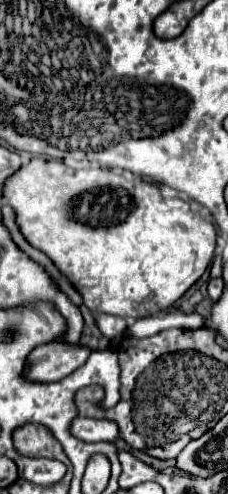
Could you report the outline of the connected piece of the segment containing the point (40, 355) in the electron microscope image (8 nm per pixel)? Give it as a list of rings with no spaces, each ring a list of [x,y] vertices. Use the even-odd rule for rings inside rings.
[[[47,343],[35,347],[27,355],[27,369],[23,377],[35,383],[53,383],[67,377],[71,371],[81,367],[87,357],[89,349],[79,345],[65,345],[65,343]]]

